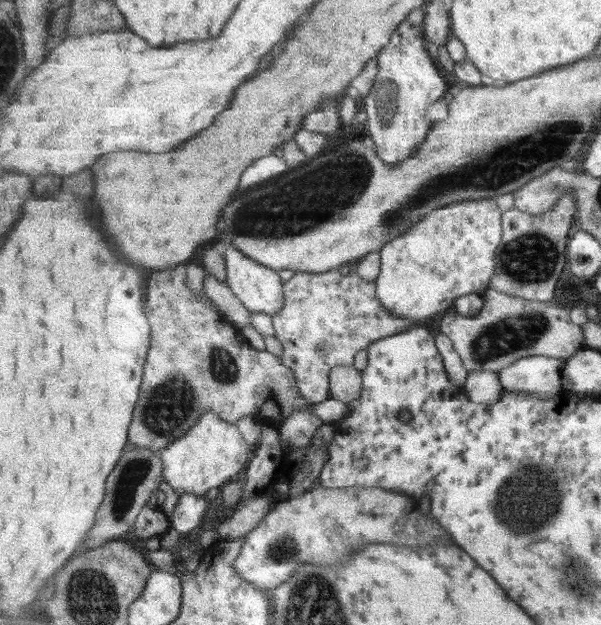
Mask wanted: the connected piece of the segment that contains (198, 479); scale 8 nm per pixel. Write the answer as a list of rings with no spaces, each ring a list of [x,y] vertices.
[[[211,410],[204,412],[198,423],[175,443],[163,448],[159,455],[165,463],[165,480],[178,495],[190,493],[206,497],[211,488],[225,486],[243,472],[249,462],[249,442],[237,424],[223,420]]]

